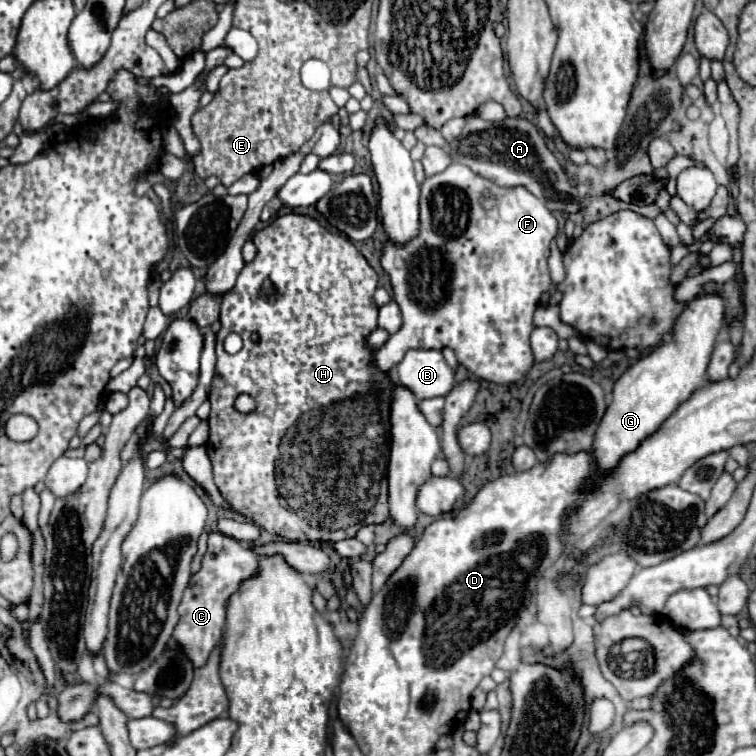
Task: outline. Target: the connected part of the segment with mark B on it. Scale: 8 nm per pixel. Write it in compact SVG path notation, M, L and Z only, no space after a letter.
M409 350L405 358L395 368L397 382L405 384L419 400L423 398L435 398L435 396L447 396L449 388L455 384L455 370L445 362L441 350Z

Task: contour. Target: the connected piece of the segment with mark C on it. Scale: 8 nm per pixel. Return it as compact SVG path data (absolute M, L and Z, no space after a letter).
M221 532L209 534L207 554L203 556L201 570L191 576L191 582L183 594L183 600L179 604L179 622L171 636L171 642L181 648L185 656L189 656L193 668L201 668L209 660L209 654L215 650L215 646L221 642L227 598L239 588L239 582L255 576L257 570L259 564L251 548Z

